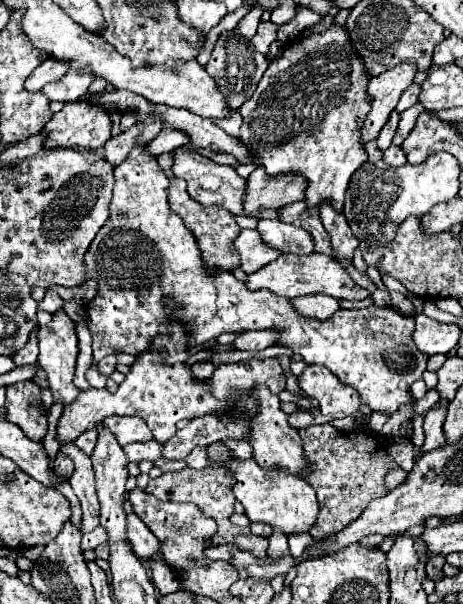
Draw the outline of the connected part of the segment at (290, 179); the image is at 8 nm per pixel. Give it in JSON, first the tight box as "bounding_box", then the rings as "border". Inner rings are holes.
{"bounding_box":[246,166,308,212],"border":[[[258,166],[248,176],[246,212],[254,212],[258,206],[286,206],[304,200],[306,186],[308,182],[302,174],[268,176],[262,166]]]}

